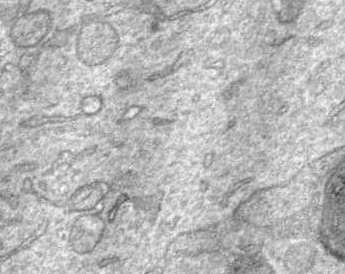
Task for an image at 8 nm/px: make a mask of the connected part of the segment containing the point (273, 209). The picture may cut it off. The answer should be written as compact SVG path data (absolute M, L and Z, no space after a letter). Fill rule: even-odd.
M310 165L304 166L289 182L283 185L261 189L255 192L236 210L235 216L263 229L269 229L276 222L290 218L298 212L306 211L311 204L320 177Z

